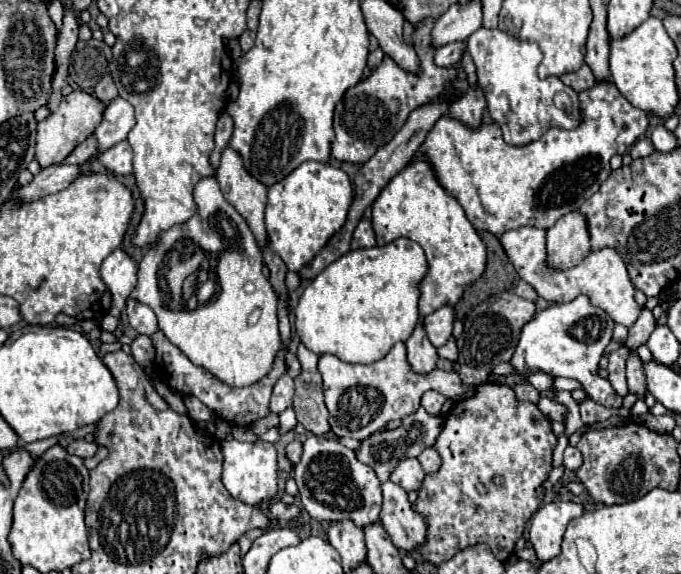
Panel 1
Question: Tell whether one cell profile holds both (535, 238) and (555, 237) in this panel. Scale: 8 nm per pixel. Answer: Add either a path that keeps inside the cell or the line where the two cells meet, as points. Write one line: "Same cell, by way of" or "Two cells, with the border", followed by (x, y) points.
Two cells, with the border (547, 231), (546, 264), (554, 270), (567, 270), (577, 266), (591, 251)

